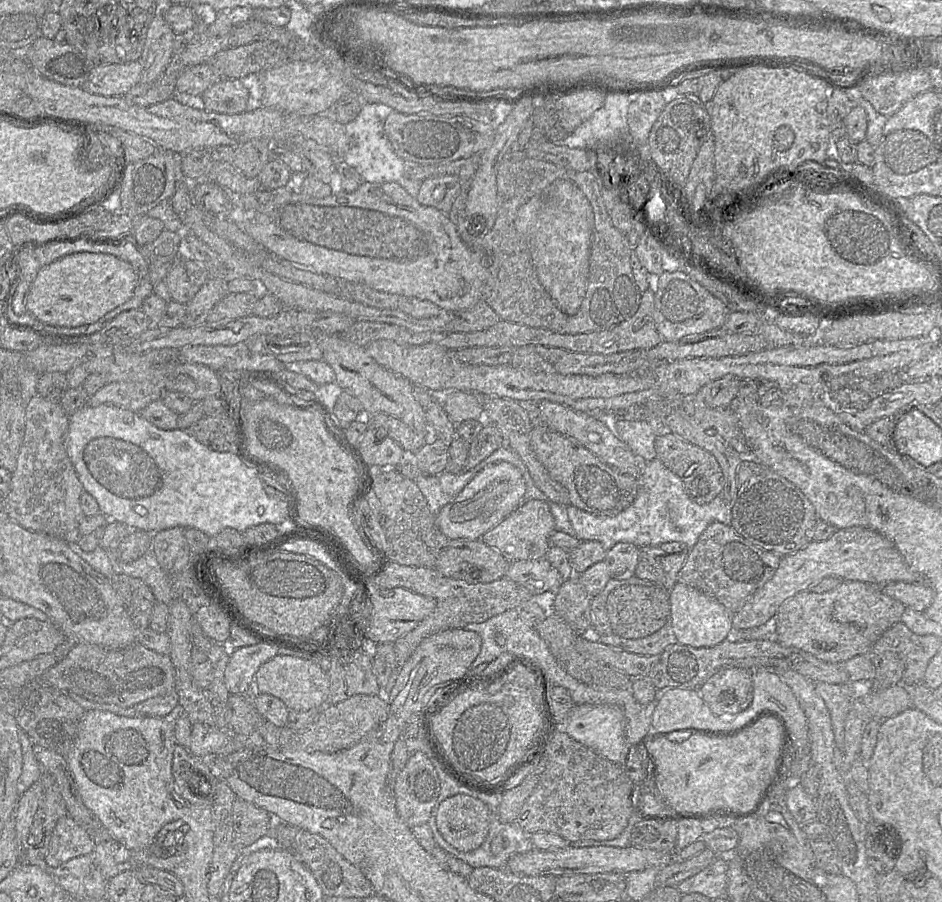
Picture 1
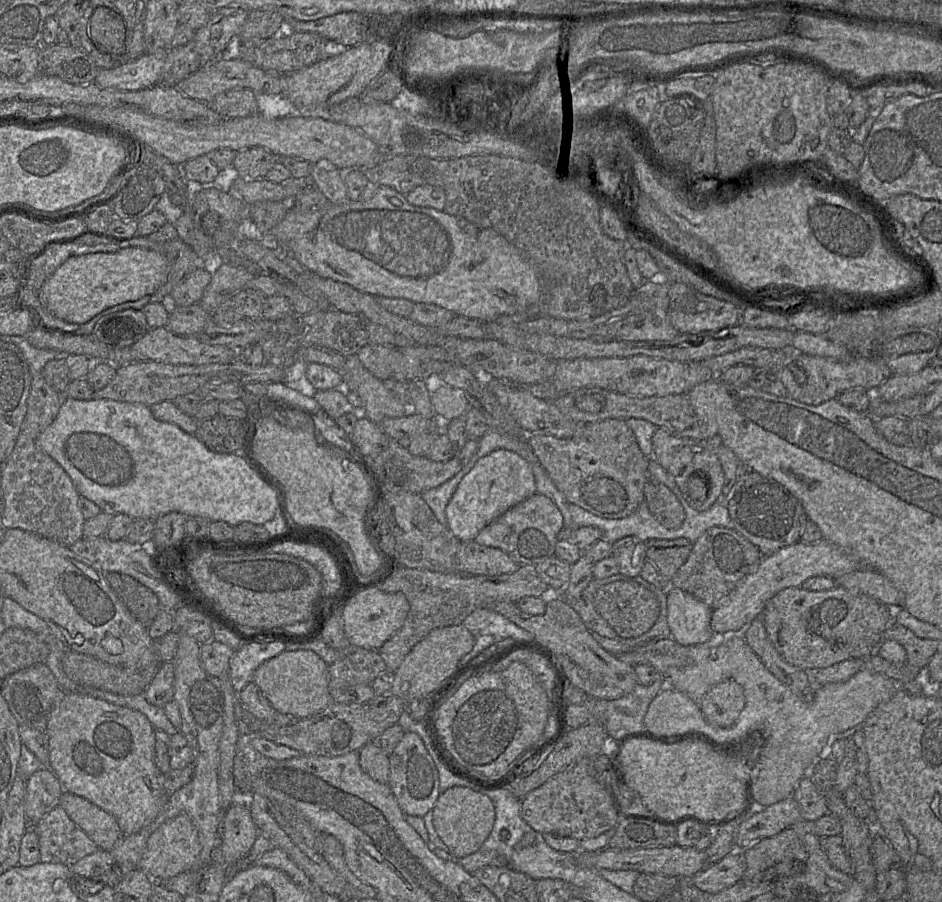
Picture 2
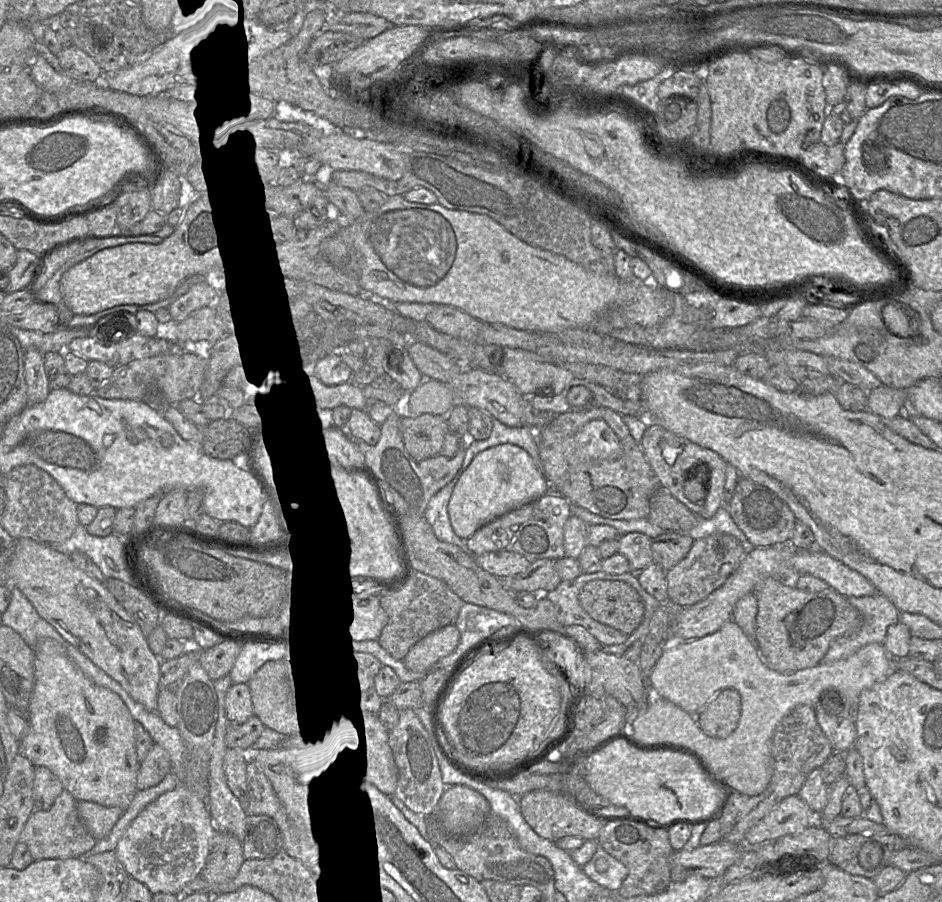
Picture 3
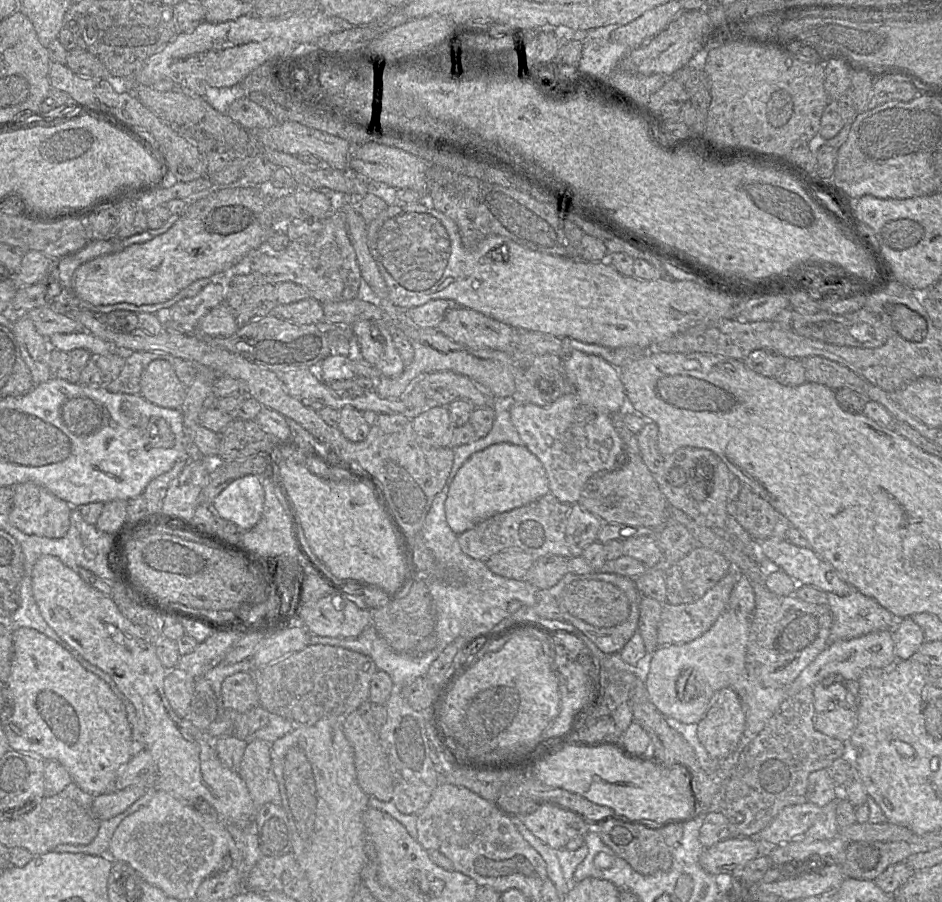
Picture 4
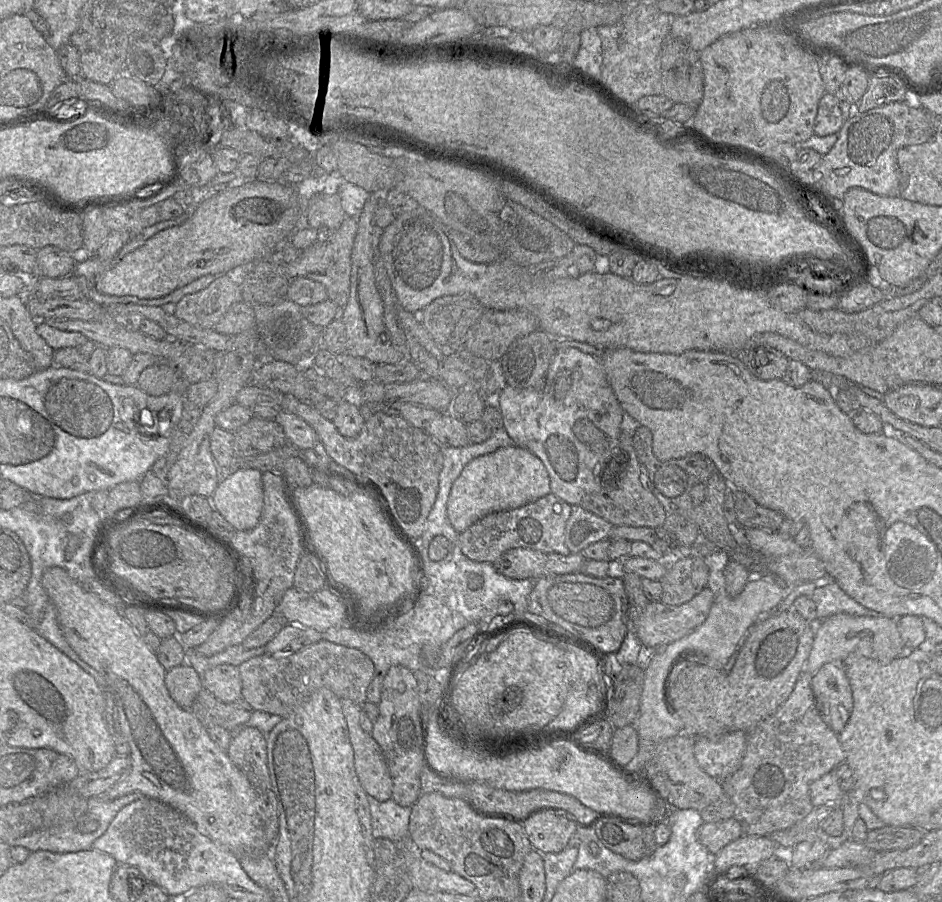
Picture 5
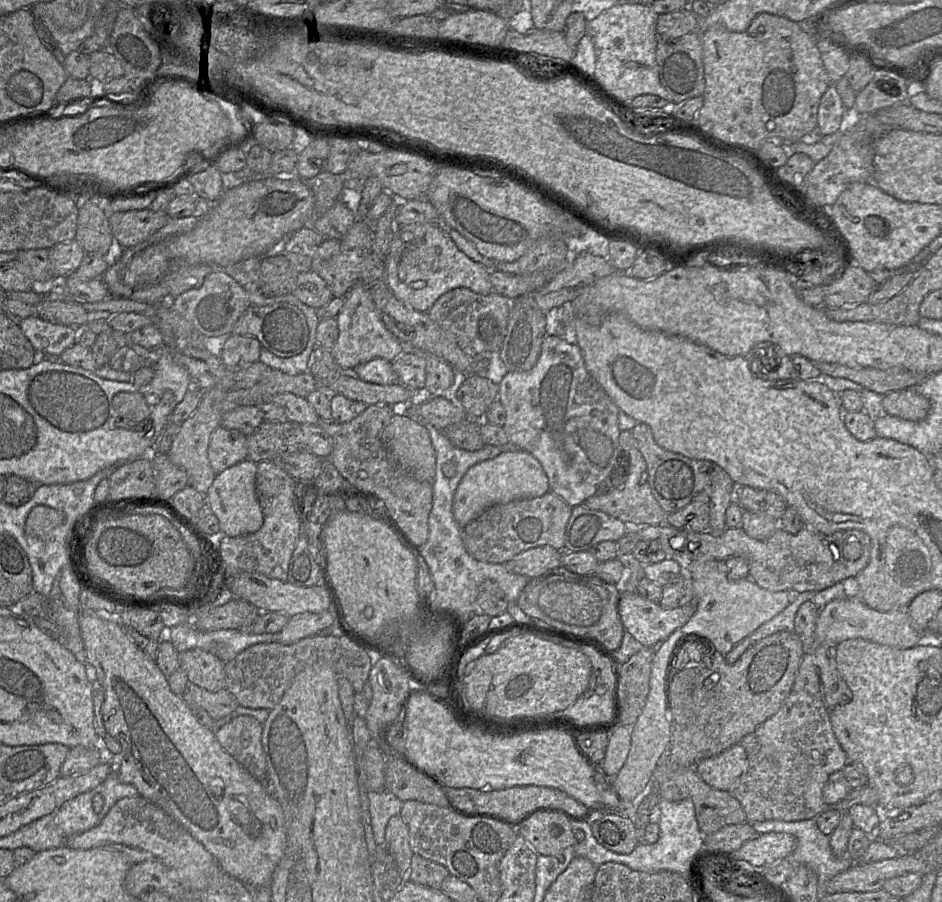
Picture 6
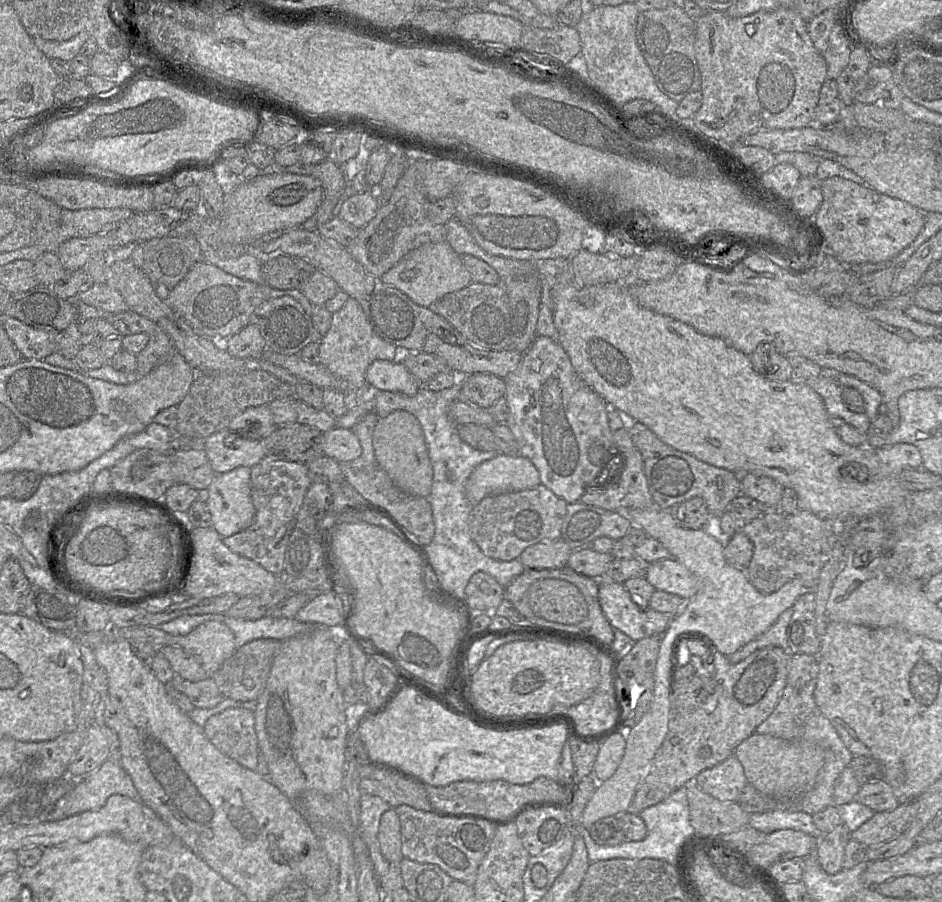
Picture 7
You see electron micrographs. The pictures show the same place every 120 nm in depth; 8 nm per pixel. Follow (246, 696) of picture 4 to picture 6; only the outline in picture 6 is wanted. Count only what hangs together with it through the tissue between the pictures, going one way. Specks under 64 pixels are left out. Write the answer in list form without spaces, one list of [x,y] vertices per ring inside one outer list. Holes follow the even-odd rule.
[[[192,649],[180,652],[178,659],[190,683],[210,692],[225,689],[225,663],[212,653]]]

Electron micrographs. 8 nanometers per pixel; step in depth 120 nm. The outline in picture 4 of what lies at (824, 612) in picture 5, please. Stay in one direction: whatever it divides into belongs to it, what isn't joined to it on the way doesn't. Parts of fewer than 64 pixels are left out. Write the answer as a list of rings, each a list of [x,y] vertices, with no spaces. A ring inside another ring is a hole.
[[[852,590],[845,596],[828,592],[827,605],[833,618],[829,644],[874,631],[892,630],[897,622],[875,599],[858,590]]]

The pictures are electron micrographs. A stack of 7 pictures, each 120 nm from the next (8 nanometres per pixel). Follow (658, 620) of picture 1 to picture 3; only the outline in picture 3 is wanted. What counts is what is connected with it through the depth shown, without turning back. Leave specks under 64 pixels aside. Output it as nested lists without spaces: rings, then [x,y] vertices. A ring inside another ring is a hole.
[[[596,580],[579,594],[579,604],[595,621],[630,636],[644,617],[644,604],[638,592],[622,581]]]

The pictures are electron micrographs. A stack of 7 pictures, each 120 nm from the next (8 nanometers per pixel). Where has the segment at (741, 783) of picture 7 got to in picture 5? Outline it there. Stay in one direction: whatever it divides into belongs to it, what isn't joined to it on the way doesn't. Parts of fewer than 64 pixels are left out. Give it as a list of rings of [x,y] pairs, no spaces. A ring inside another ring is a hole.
[[[735,730],[714,737],[696,737],[694,755],[709,776],[722,780],[740,766],[747,743],[747,732]]]

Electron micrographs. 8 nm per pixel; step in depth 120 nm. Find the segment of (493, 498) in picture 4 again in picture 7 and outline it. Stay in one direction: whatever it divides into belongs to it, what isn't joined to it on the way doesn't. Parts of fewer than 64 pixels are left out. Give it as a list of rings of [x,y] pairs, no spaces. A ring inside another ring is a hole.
[[[498,453],[493,459],[479,464],[465,485],[465,496],[468,502],[475,507],[485,497],[509,492],[520,492],[523,490],[532,489],[541,484],[540,474],[538,469],[526,457],[509,456]]]

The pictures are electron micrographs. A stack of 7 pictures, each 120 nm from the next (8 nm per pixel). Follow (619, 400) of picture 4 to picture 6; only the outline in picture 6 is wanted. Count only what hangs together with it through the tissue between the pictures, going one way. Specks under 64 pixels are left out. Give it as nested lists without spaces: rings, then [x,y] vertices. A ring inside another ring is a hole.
[[[547,335],[532,369],[508,371],[504,375],[498,385],[498,400],[505,409],[503,429],[509,445],[525,450],[538,459],[547,475],[550,491],[570,507],[581,505],[587,498],[599,493],[600,484],[608,476],[607,464],[613,463],[613,453],[620,454],[615,467],[624,465],[619,445],[620,410],[587,370],[582,351],[573,338]]]

